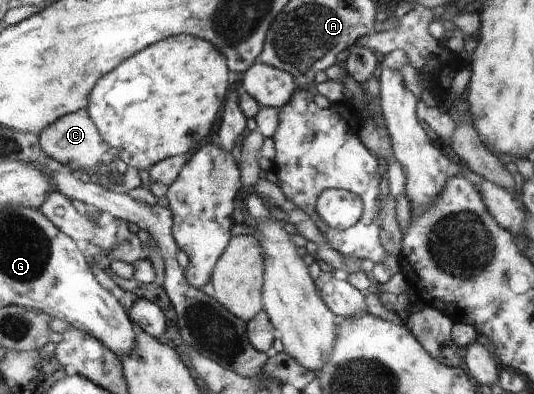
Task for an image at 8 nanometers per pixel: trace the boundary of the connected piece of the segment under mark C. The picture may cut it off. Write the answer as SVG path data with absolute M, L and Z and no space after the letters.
M88 109L64 115L55 124L44 129L39 134L42 148L55 159L61 159L63 155L69 157L69 161L65 165L73 167L76 173L85 172L95 177L103 169L103 163L107 159L107 149L109 147L99 130L96 129L96 125L93 123L93 116Z

